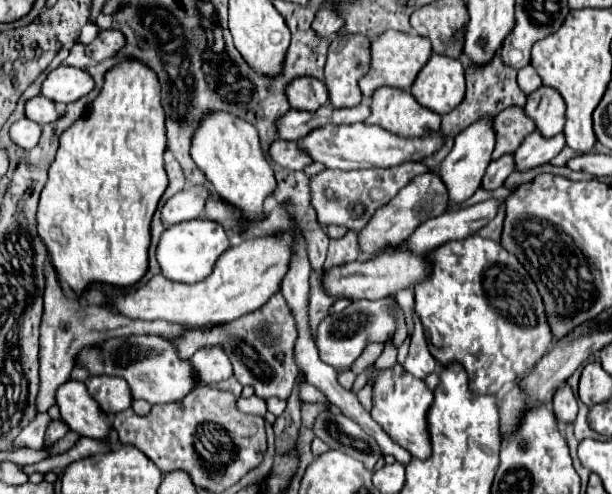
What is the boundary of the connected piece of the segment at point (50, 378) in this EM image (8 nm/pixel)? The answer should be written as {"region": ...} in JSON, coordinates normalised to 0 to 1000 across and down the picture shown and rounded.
{"region":[[[82,518],[72,538],[72,636],[65,656],[65,798],[62,798],[62,834],[75,834],[88,818],[88,789],[108,773],[121,749],[121,721],[137,700],[160,696],[186,680],[216,680],[216,676],[258,676],[278,684],[278,676],[297,676],[301,660],[278,660],[278,652],[232,652],[212,648],[190,632],[180,632],[170,619],[134,619],[124,599],[108,599],[95,555],[85,538]]]}

